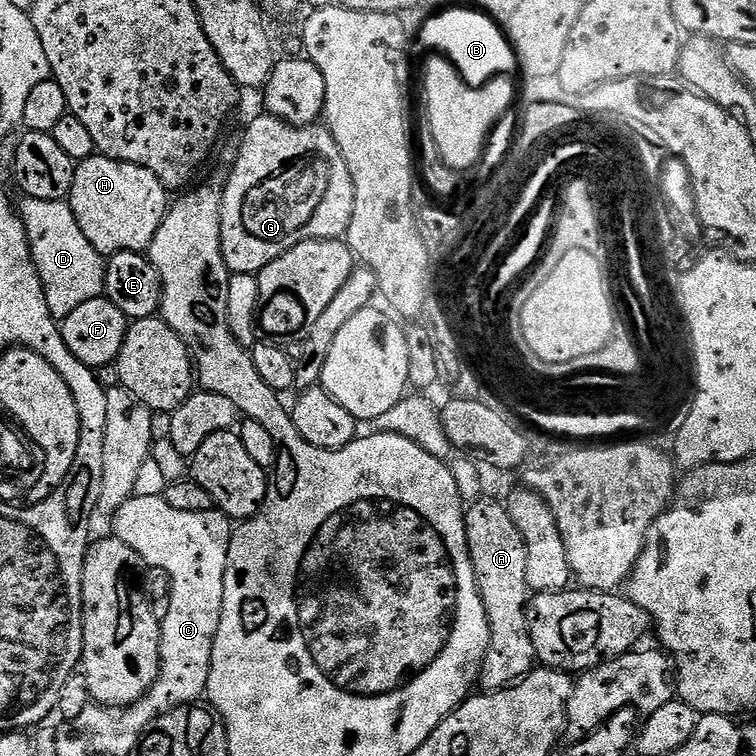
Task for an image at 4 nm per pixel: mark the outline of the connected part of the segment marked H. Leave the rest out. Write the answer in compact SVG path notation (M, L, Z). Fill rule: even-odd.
M97 154L76 164L74 186L67 201L74 210L74 218L78 218L78 226L82 226L82 234L90 238L90 246L94 246L94 250L107 258L115 252L144 252L150 247L154 234L158 234L158 226L162 226L170 207L168 196L169 189L165 188L163 182L150 170Z

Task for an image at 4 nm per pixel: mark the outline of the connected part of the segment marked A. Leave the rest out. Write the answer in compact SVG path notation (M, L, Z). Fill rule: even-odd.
M486 499L471 501L464 513L464 521L478 590L490 622L490 646L480 667L478 684L481 689L495 690L523 680L533 671L537 659L528 629L530 593L526 582L526 542L508 513L507 503L503 499Z

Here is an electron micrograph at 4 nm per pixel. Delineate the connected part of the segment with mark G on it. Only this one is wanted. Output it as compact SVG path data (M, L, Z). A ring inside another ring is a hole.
M261 114L248 124L244 137L240 140L240 149L236 152L236 161L232 164L232 173L228 181L222 184L222 214L220 215L220 253L224 255L224 264L229 273L251 272L258 274L274 258L286 254L294 246L304 240L338 240L347 233L350 218L354 214L354 178L350 178L350 166L346 166L346 158L342 158L342 150L338 150L338 142L328 133L327 127L315 124L285 124L277 116Z

